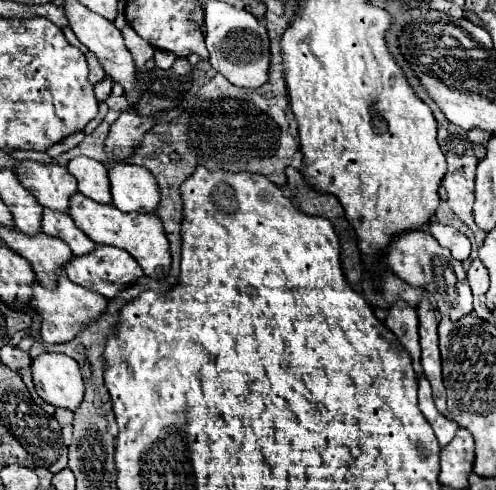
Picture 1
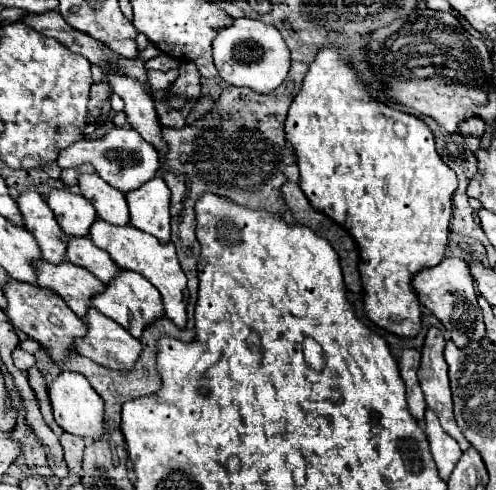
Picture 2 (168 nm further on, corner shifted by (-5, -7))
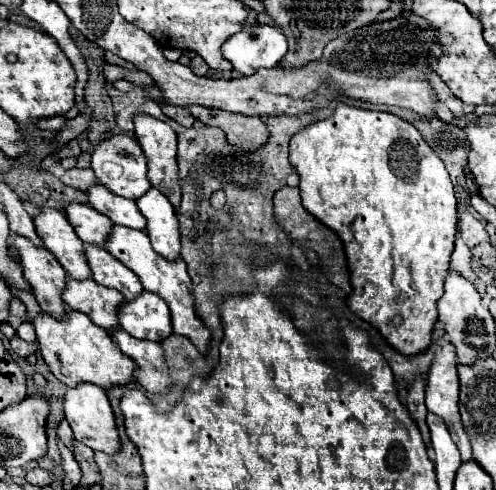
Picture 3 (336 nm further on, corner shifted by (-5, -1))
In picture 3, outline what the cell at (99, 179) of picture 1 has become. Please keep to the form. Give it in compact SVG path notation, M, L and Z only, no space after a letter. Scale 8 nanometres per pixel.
M101 184L89 188L89 204L101 214L105 214L113 224L145 230L145 218L141 218L135 200L115 196Z

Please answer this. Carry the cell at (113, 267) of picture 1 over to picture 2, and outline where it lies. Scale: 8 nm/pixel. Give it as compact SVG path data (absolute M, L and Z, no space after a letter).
M119 268L117 276L113 280L109 280L109 284L105 284L105 292L97 292L91 298L93 308L97 308L101 314L113 318L115 322L119 322L121 326L127 328L127 332L131 332L131 336L139 338L143 328L157 320L159 316L163 316L163 302L159 296L159 290L141 274L133 272L133 270L125 270Z

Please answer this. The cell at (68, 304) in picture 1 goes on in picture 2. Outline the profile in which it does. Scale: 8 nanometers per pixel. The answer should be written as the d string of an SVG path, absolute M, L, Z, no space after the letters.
M95 308L87 310L85 316L87 334L73 340L77 354L87 356L107 368L131 370L141 354L141 344L121 324L105 318Z

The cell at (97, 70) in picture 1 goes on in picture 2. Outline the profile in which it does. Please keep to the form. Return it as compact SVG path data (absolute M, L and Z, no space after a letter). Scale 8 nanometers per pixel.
M95 82L91 86L91 100L89 100L89 122L93 122L101 114L101 106L109 100L111 86L107 82Z

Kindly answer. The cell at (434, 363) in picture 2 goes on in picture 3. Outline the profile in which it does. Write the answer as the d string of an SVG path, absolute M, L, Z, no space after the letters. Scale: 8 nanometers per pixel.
M441 340L435 352L435 360L431 366L431 372L427 376L427 388L425 388L425 404L427 410L441 416L451 432L453 442L457 444L459 452L461 452L461 460L469 462L471 460L471 442L463 430L461 424L461 416L459 416L459 376L457 376L457 354L453 350L453 344L447 340Z

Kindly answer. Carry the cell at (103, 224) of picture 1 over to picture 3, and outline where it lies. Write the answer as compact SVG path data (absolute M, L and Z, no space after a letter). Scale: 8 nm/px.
M113 226L113 232L111 232L105 248L119 262L123 262L129 270L133 270L137 274L137 278L141 280L145 290L155 292L157 296L161 296L167 302L167 306L171 310L173 332L175 334L185 334L185 338L189 338L193 342L193 346L197 346L197 350L201 350L201 354L205 354L205 350L209 350L211 330L201 322L201 318L197 318L195 302L193 302L193 292L191 292L193 284L191 284L191 278L187 274L185 262L183 260L167 262L163 256L157 256L155 250L151 248L149 236L145 232L133 230L133 228L125 228L125 226Z

